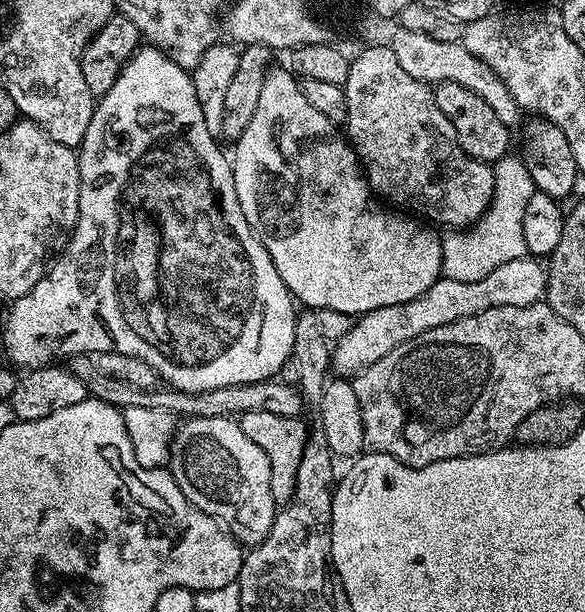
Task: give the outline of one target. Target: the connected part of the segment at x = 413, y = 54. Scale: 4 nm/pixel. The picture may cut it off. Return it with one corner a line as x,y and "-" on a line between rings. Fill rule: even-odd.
399,27
393,29
390,47
394,51
394,55
397,56
398,63
410,75
414,75
416,79
425,83
442,81
458,83
462,87
474,91
482,99
486,99
486,103
493,109
494,115
498,115
498,119
502,119
504,125
515,127
516,124
516,126
521,124
522,110
514,99
514,95
510,95
510,87
506,87
506,83
502,83
502,79
498,79
498,75
486,62
478,59
478,55
470,55
470,51
466,51
463,43
460,41
439,41
430,35
422,35
418,31
409,29

